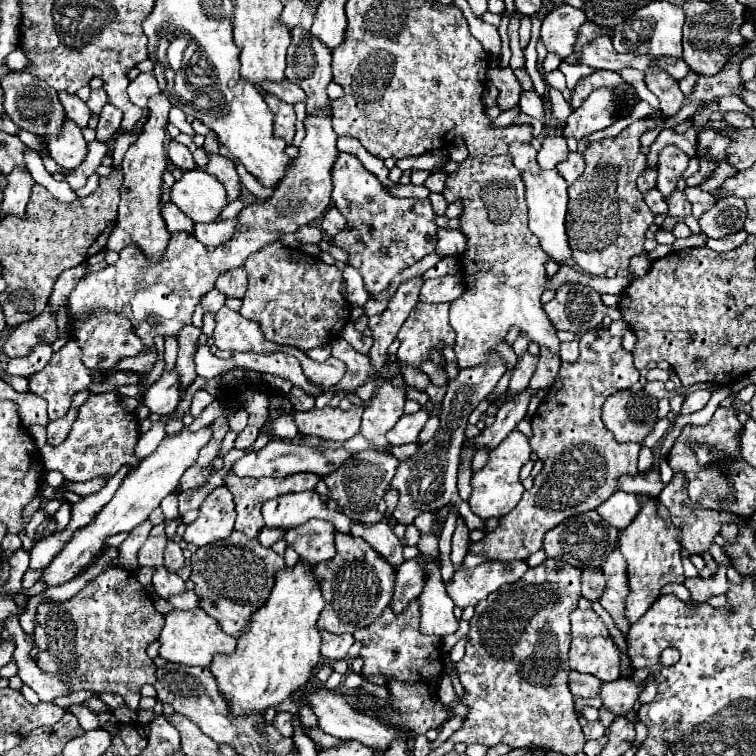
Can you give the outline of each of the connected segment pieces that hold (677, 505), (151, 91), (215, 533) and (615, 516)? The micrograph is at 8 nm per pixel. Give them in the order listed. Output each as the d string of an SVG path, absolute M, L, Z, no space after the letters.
M676 474L672 478L672 482L662 490L658 502L662 502L670 510L672 522L682 530L682 536L680 536L682 548L686 548L690 554L706 552L710 548L710 544L714 542L714 536L720 532L722 524L726 524L726 522L740 524L742 522L740 516L734 516L730 512L716 512L716 510L706 510L704 506L694 506L694 502L690 502L690 496L686 494L686 476L684 474Z
M142 72L142 74L138 74L138 78L132 80L130 86L128 86L130 100L136 106L140 106L140 108L144 108L146 102L148 102L148 98L154 96L154 94L158 94L158 92L160 92L160 88L158 88L158 82L154 78L154 72Z
M220 486L212 490L208 498L202 502L198 518L186 526L182 538L196 546L222 540L230 536L234 528L234 520L236 520L236 510L234 510L230 490L226 486Z
M616 492L604 504L600 504L596 508L596 512L602 516L602 520L618 530L626 528L634 520L638 510L640 510L638 498L628 492Z

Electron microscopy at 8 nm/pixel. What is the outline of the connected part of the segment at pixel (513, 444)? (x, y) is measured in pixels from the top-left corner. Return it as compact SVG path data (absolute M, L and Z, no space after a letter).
M512 430L492 452L490 458L486 462L486 466L478 472L472 472L472 494L468 498L470 510L480 516L482 520L488 518L502 518L506 516L522 498L522 482L518 480L520 468L530 460L530 446L528 446L528 438L520 432L520 430Z

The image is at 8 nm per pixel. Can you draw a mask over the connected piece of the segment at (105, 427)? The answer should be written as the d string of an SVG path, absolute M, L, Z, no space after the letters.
M118 392L90 394L80 408L78 418L60 446L44 446L40 450L42 462L48 470L58 470L66 480L92 480L98 476L112 478L122 466L138 466L134 446L140 438L140 424L134 414L120 406Z

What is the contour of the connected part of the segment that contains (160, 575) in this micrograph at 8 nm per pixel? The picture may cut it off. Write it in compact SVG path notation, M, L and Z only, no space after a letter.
M164 566L154 568L154 578L152 578L152 586L156 590L156 594L160 598L168 598L170 594L180 594L184 592L184 580L180 580L174 572L164 570Z

